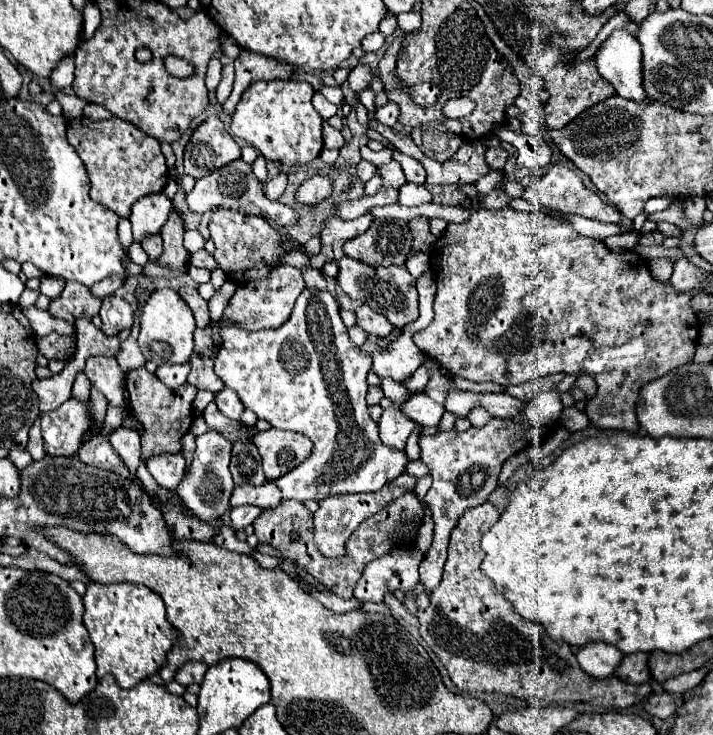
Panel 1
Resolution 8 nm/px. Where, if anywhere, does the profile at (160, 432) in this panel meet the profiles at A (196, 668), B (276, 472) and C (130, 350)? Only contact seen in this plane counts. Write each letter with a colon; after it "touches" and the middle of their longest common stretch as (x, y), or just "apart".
A: apart
B: apart
C: touches (135, 369)

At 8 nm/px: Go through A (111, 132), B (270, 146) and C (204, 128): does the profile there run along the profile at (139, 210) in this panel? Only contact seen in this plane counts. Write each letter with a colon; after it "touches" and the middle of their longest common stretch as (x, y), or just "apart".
A: touches (140, 198)
B: apart
C: apart

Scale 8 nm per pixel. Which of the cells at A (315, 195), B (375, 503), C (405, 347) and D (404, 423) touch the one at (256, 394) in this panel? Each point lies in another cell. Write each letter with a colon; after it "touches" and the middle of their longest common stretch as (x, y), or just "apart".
A: apart
B: touches (362, 492)
C: touches (372, 361)
D: touches (385, 442)

